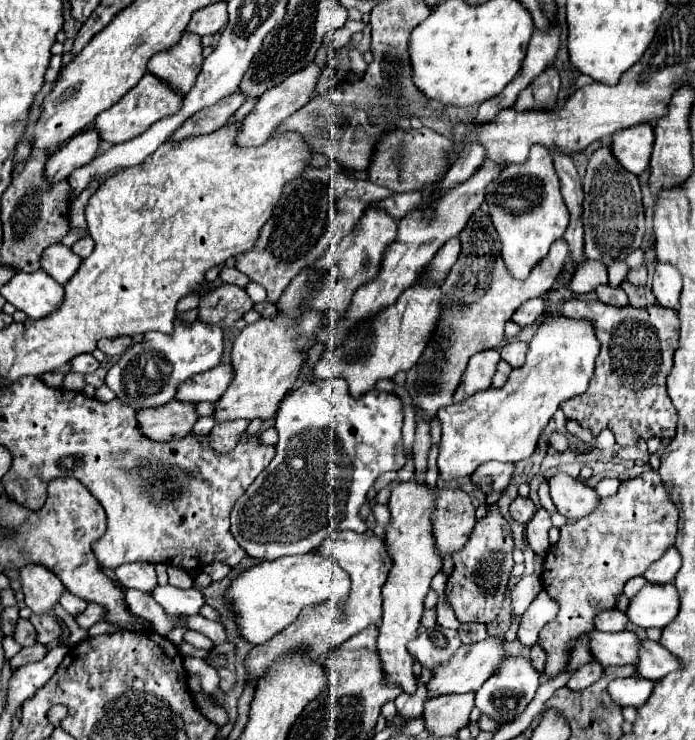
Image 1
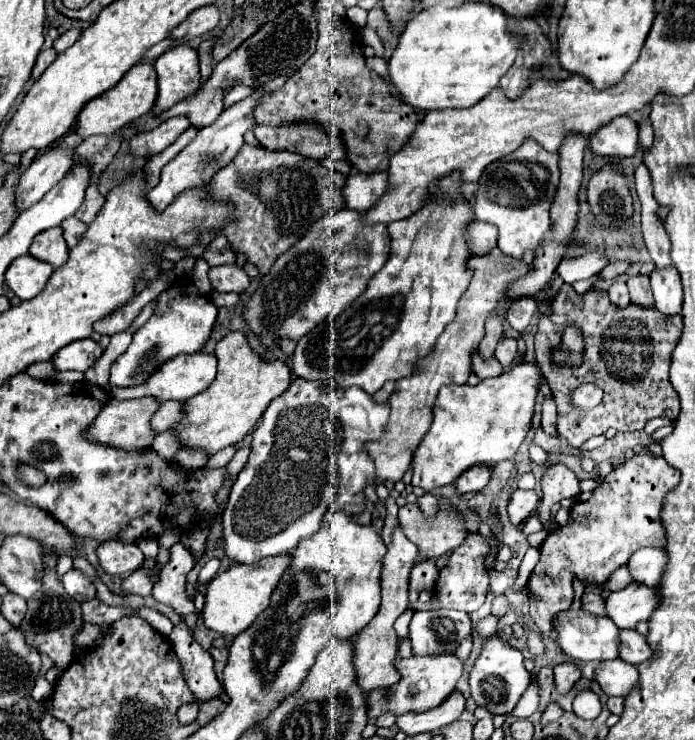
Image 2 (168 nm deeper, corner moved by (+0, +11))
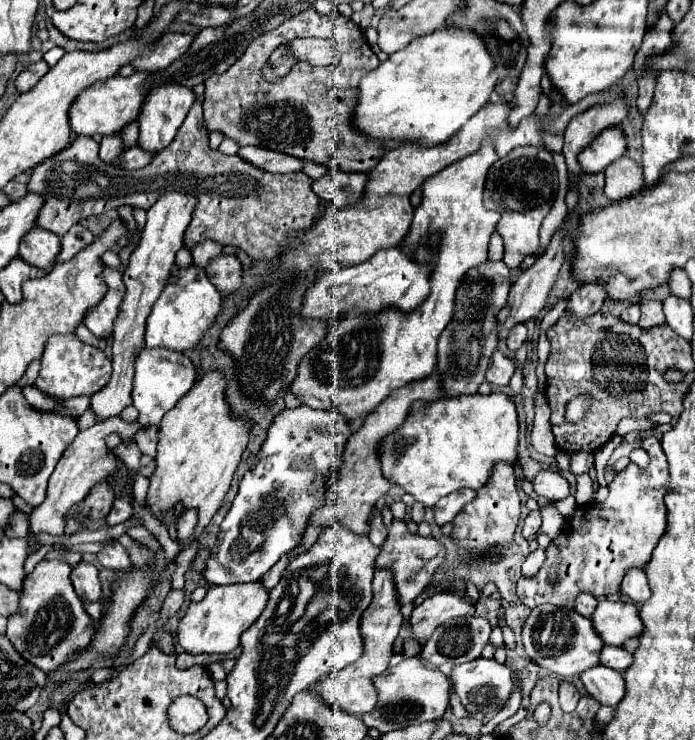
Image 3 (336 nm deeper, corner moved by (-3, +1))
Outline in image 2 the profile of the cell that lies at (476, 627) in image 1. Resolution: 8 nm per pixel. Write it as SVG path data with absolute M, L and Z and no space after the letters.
M473 635L466 637L462 641L460 646L456 649L456 651L454 652L454 655L457 658L460 658L460 660L462 661L465 661L466 659L468 659L473 647L473 639L474 639Z

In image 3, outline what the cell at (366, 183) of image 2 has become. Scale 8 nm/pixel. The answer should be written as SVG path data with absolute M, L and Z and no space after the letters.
M329 170L323 178L313 180L313 192L337 208L351 206L363 198L363 186L367 182L367 174L363 172L343 172L343 170Z

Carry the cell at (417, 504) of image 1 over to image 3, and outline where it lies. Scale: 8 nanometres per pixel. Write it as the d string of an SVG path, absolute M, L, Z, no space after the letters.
M375 570L373 600L361 616L361 638L363 638L361 658L357 662L349 664L347 668L343 668L341 672L329 674L327 680L317 682L313 692L341 712L355 714L355 716L371 712L375 708L375 688L371 686L371 678L375 674L381 674L387 668L387 664L393 656L393 642L399 634L401 622L403 622L403 616L401 616L401 606L399 606L397 594L395 594L395 584L393 584L391 572L389 570Z

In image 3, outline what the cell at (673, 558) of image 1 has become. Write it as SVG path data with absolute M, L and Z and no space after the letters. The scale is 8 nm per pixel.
M631 568L623 582L621 582L621 592L625 596L629 596L633 602L639 602L643 604L649 596L651 596L651 590L649 590L649 584L647 584L647 578L645 578L645 570L641 568Z

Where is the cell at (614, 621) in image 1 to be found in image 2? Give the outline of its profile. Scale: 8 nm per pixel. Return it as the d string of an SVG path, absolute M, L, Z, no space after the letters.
M588 592L582 596L582 608L590 614L604 616L606 614L606 600L598 592Z

